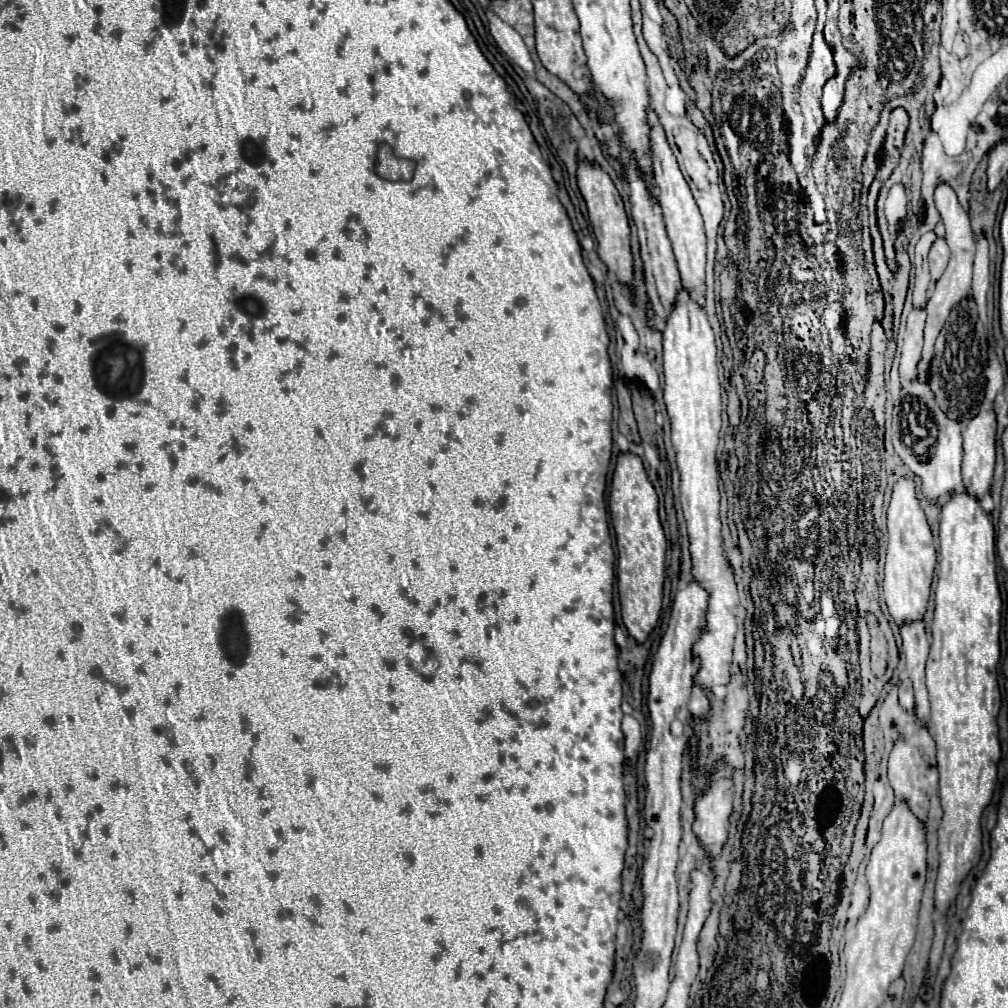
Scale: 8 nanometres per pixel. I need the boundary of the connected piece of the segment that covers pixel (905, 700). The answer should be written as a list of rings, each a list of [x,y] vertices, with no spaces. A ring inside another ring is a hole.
[[[906,679],[900,683],[900,705],[908,711],[914,709],[914,689],[912,689],[912,681]]]

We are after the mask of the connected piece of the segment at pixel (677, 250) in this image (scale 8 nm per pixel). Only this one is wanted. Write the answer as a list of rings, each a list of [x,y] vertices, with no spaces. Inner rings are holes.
[[[648,107],[646,113],[646,123],[650,125],[650,151],[652,151],[652,171],[654,171],[654,187],[658,191],[658,203],[662,207],[664,213],[664,223],[666,223],[666,231],[668,237],[672,241],[674,247],[674,255],[676,255],[676,263],[678,263],[678,271],[682,277],[682,285],[690,291],[690,295],[704,305],[704,265],[706,265],[706,237],[704,237],[704,225],[702,225],[702,215],[698,211],[698,205],[690,193],[690,187],[678,167],[678,161],[666,141],[666,133],[660,125],[658,113]]]

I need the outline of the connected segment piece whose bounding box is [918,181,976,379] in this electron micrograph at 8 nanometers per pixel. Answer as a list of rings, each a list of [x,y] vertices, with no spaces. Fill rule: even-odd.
[[[938,183],[936,189],[934,189],[934,203],[936,203],[936,209],[946,225],[946,241],[950,245],[950,251],[952,251],[952,257],[950,257],[950,263],[946,267],[946,271],[942,273],[942,277],[936,281],[936,289],[934,293],[930,295],[928,299],[928,305],[926,305],[926,311],[928,311],[928,319],[926,319],[926,329],[924,329],[924,351],[922,351],[922,361],[918,365],[918,373],[920,373],[920,379],[926,377],[928,373],[928,365],[930,365],[930,359],[932,359],[932,349],[934,349],[934,341],[940,333],[940,329],[944,327],[948,315],[952,313],[952,309],[970,295],[970,285],[972,285],[972,259],[974,259],[974,253],[976,253],[976,241],[974,241],[974,235],[972,235],[972,227],[970,227],[970,217],[968,217],[968,211],[960,205],[958,197],[956,197],[956,191],[948,185],[948,183]]]

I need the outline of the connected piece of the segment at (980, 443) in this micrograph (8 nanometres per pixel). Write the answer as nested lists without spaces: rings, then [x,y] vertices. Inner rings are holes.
[[[980,411],[964,429],[962,481],[968,493],[982,497],[992,483],[996,457],[996,411]]]

